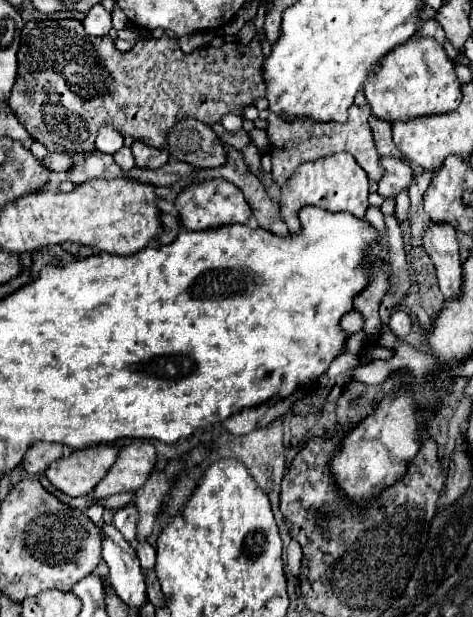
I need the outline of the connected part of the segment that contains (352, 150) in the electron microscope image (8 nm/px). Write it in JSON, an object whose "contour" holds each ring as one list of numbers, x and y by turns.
{"contour":[[352,105,350,107,350,117,346,123,318,123,312,119,298,119,294,123,286,123,280,117,276,117,274,113,268,115,268,137,270,137,270,153,272,153,272,177,274,181,282,187,284,183,288,183,288,179,294,175,294,171,308,161,316,161,320,157,328,157,332,153,350,153,358,165,366,171,370,181,380,181,384,175,384,167,380,167,380,157,376,153,374,147,374,137,368,125,368,117,370,107,358,107]]}

